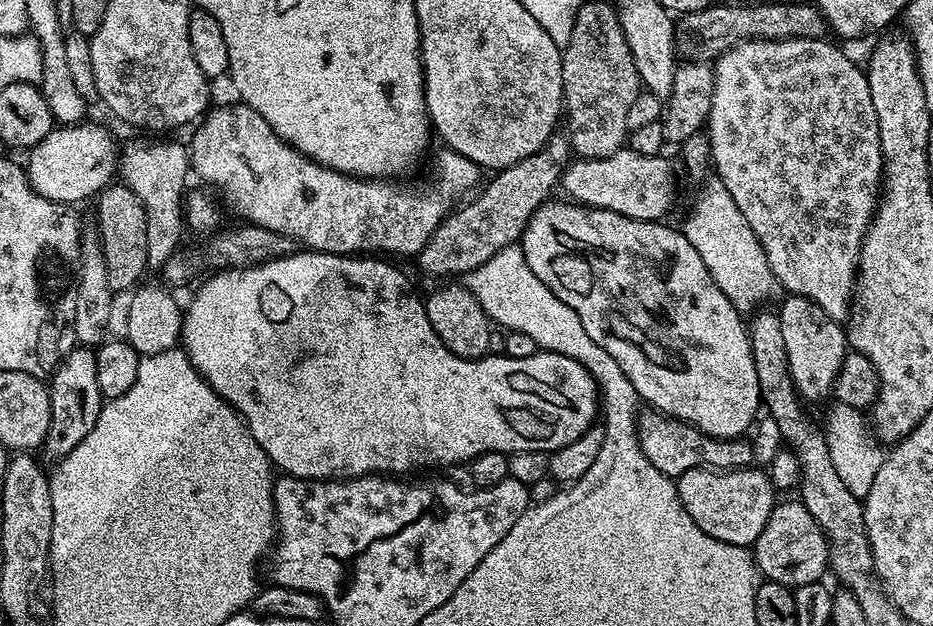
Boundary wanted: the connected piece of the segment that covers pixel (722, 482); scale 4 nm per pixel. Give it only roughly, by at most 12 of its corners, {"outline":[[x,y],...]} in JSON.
{"outline":[[763,467],[675,477],[686,514],[718,542],[755,545],[778,503]]}

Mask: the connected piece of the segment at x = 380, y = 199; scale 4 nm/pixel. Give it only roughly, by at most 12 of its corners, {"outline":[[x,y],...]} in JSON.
{"outline":[[249,104],[213,107],[191,171],[241,221],[335,256],[419,257],[482,169],[346,176]]}

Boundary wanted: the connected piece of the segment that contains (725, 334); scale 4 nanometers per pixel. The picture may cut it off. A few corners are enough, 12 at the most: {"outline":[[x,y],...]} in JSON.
{"outline":[[556,199],[530,270],[649,409],[762,408],[745,317],[679,227]]}

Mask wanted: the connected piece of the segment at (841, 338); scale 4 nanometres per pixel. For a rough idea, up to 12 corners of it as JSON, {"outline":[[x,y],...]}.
{"outline":[[810,298],[778,307],[782,342],[805,401],[832,396],[850,345]]}

